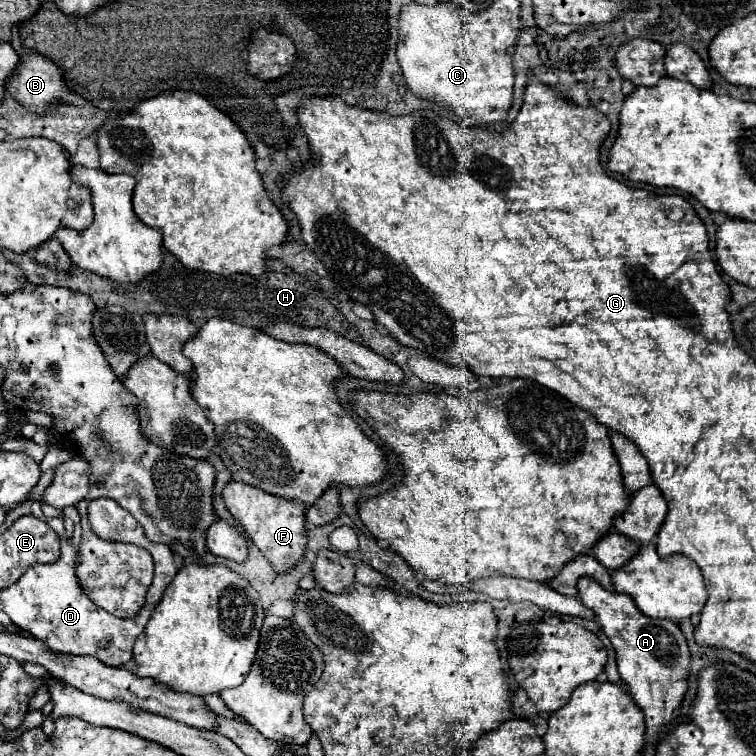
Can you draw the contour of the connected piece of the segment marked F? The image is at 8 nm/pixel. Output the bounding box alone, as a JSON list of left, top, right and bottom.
[222,482,306,572]

